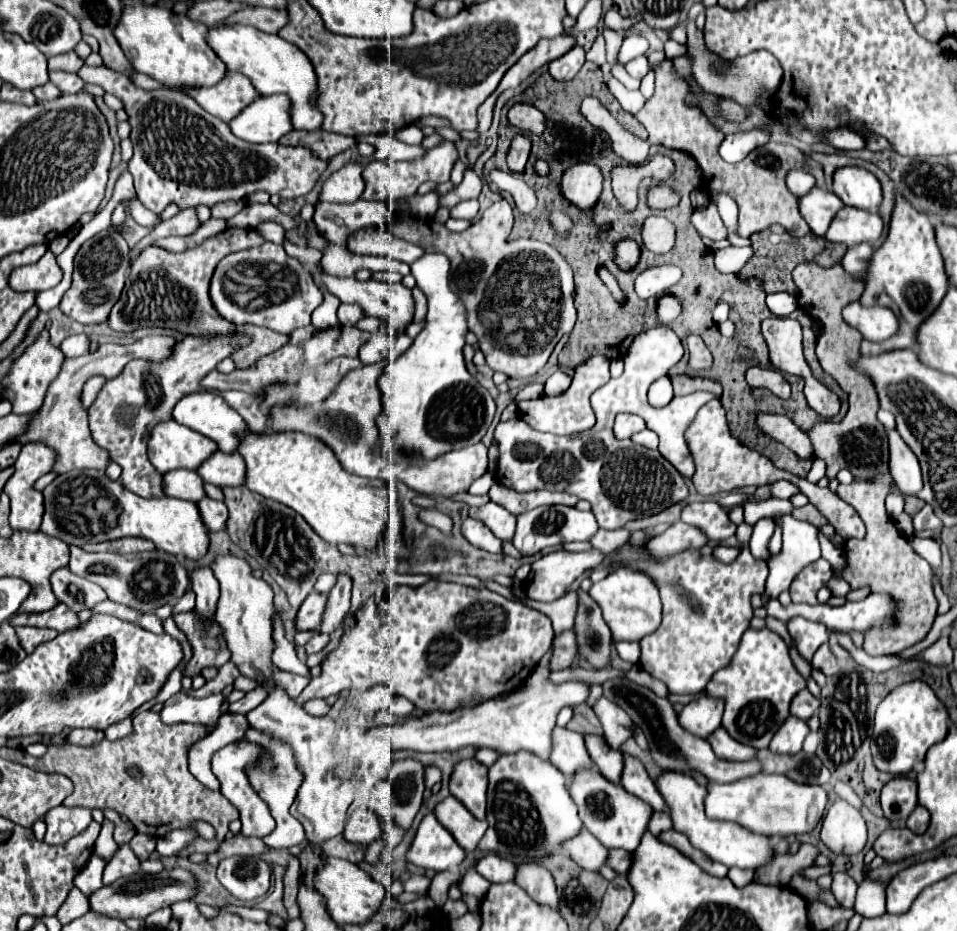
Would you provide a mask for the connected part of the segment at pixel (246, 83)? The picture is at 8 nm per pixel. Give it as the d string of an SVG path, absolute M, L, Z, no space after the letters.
M227 73L223 81L209 89L183 89L189 93L205 111L229 123L247 105L251 105L261 93L253 89L253 83L241 73Z

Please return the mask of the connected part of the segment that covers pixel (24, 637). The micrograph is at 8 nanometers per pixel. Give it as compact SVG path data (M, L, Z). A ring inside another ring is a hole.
M15 627L17 631L17 639L21 643L21 647L31 653L39 643L49 641L53 637L57 637L57 631L53 629L37 629L37 627Z

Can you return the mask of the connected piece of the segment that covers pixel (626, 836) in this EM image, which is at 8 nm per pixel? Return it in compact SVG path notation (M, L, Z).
M597 769L577 773L569 785L569 793L573 801L577 801L579 817L585 829L593 833L607 849L625 849L633 853L639 847L653 815L653 809L649 809L645 801L627 793L621 785L611 785Z

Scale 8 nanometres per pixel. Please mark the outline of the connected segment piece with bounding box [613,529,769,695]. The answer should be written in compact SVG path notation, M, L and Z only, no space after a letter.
M737 529L739 557L725 565L713 557L701 557L697 549L687 549L663 563L645 563L639 559L639 551L621 547L613 563L627 561L631 569L649 573L659 589L663 601L661 627L641 639L639 665L651 677L663 681L671 695L697 695L705 689L715 671L729 665L743 631L753 617L751 595L763 591L767 579L767 563L755 559L749 553L751 529Z

